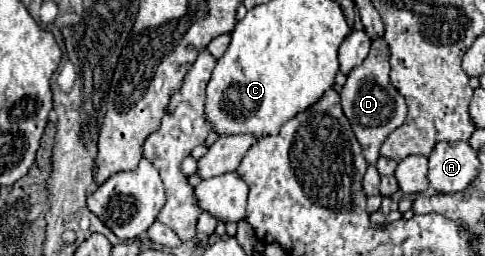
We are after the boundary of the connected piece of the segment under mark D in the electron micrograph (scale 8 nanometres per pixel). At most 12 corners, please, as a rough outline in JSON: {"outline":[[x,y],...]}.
{"outline":[[388,43],[348,73],[340,99],[370,165],[406,119]]}

